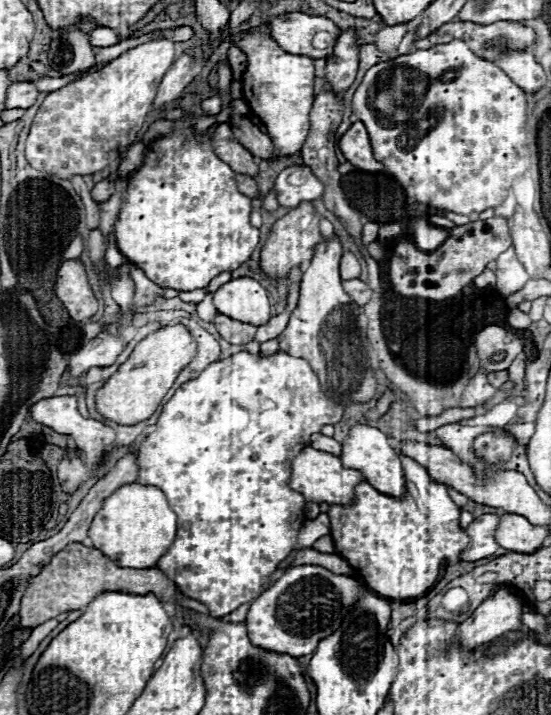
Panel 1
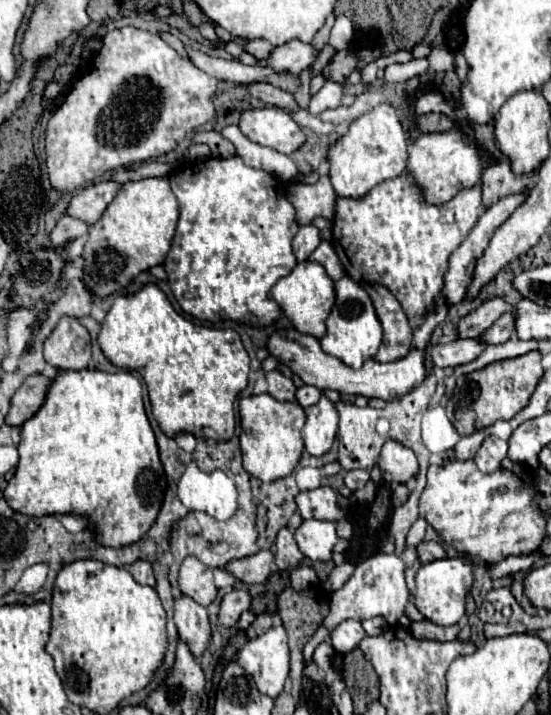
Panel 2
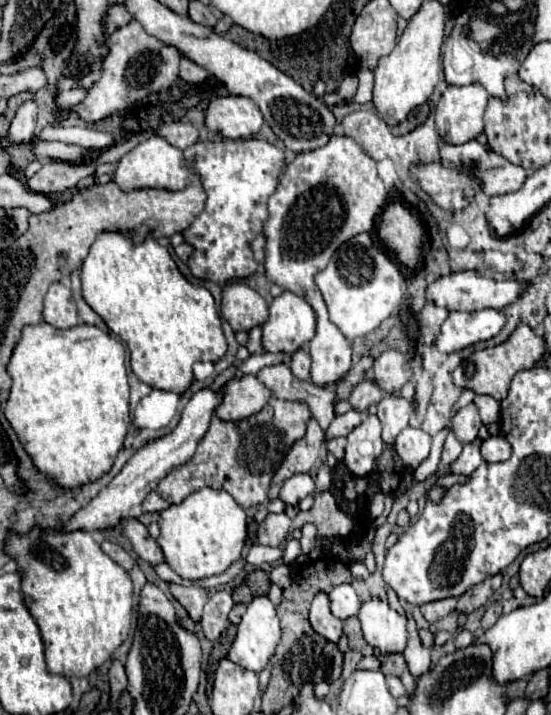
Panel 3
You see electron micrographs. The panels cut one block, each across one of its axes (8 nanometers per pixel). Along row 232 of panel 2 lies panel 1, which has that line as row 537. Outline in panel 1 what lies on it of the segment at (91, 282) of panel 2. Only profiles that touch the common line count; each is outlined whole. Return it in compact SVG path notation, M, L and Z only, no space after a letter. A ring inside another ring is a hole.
M130 482L114 490L104 502L98 514L94 516L88 536L92 540L92 546L104 552L108 558L112 558L118 566L122 568L154 568L160 556L166 554L170 544L174 542L176 536L176 514L168 506L168 500L164 498L164 492L154 488L154 486L144 486L138 482Z

